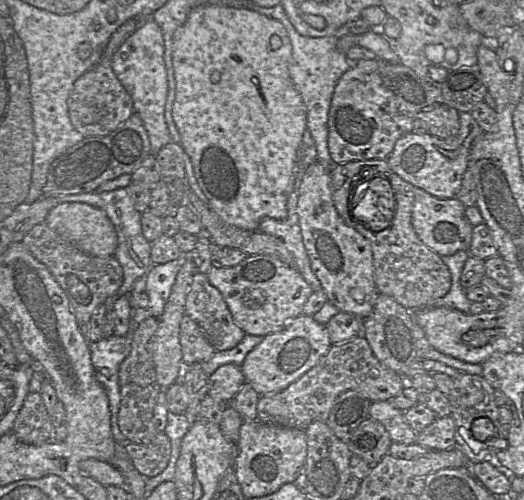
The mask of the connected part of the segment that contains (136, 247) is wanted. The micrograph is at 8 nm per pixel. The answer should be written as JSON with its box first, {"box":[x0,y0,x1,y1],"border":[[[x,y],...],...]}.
{"box":[59,188,153,312],"border":[[[118,188],[115,190],[104,192],[90,192],[82,194],[64,195],[59,198],[59,203],[63,202],[81,202],[103,210],[117,233],[118,245],[114,253],[114,257],[123,268],[123,282],[118,291],[108,297],[105,301],[106,312],[112,310],[114,303],[123,295],[130,292],[136,279],[143,275],[147,275],[153,265],[151,261],[151,243],[146,240],[141,227],[141,213],[135,208],[133,200],[126,188]]]}

